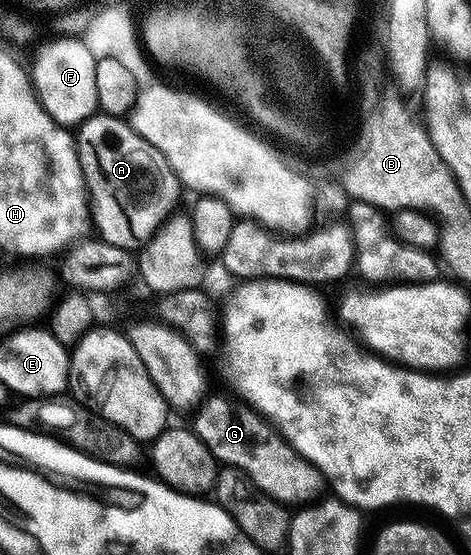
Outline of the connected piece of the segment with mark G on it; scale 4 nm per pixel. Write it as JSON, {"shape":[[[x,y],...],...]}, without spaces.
{"shape":[[[215,395],[209,396],[195,414],[194,431],[202,443],[210,447],[217,462],[221,466],[245,473],[263,493],[270,495],[270,499],[279,505],[303,507],[321,500],[326,493],[322,471],[293,451],[285,437],[280,436],[259,413],[232,401]]]}

